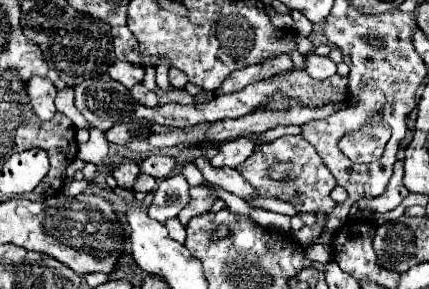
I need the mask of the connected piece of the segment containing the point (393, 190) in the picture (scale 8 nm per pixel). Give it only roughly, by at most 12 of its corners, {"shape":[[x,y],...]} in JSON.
{"shape":[[394,163],[386,193],[358,201],[360,209],[386,213],[408,196],[403,184],[404,164]]}

